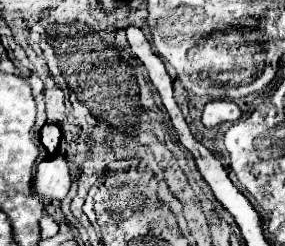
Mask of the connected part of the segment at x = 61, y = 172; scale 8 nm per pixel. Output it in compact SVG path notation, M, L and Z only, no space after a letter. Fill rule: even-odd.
M56 155L52 159L44 159L36 165L34 189L38 195L48 199L64 199L70 191L70 171L64 155Z

